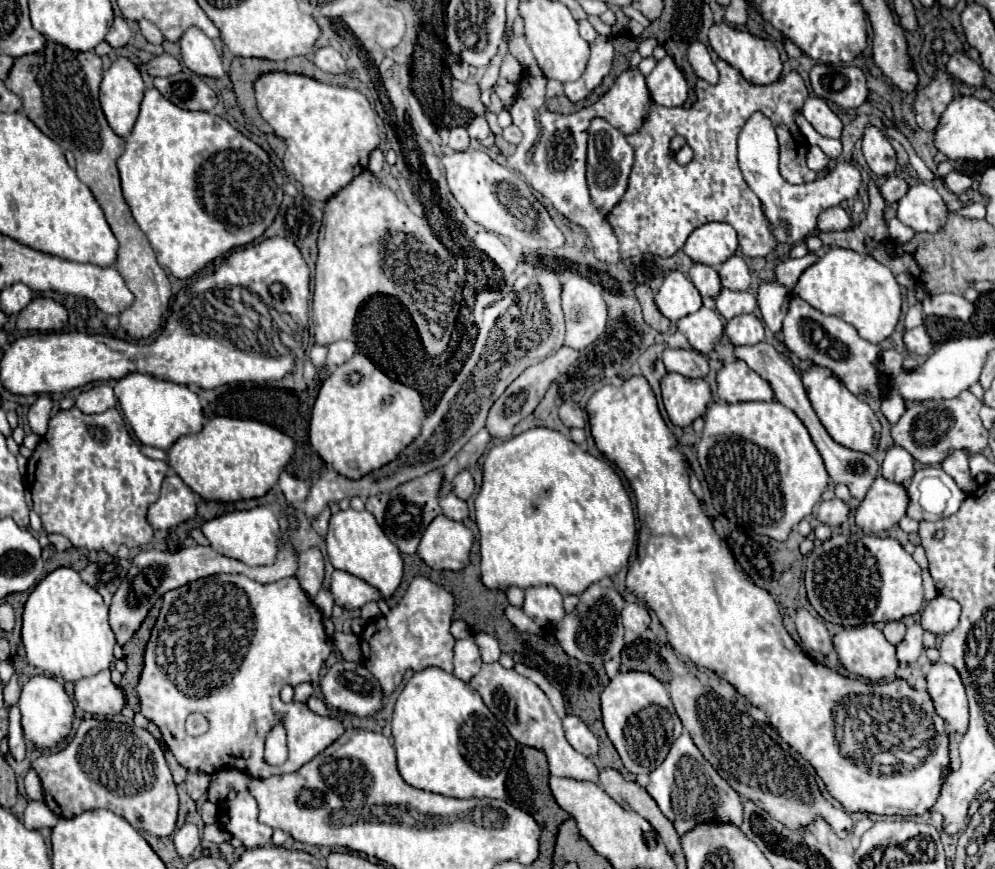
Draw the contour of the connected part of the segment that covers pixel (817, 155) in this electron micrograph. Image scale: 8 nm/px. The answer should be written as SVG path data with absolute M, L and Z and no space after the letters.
M809 146L806 163L808 168L812 168L814 172L822 172L827 168L830 159L822 152L818 146Z

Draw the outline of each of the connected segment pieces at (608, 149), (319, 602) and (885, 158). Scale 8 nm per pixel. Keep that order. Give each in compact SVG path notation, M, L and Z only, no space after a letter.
M594 118L588 130L588 162L586 162L586 180L592 196L592 204L606 216L622 198L628 184L628 174L634 162L634 150L626 142L624 134L610 126L602 118Z
M320 590L314 600L316 600L316 606L324 612L324 618L330 618L332 606L334 606L334 596L332 596L332 592L330 592L330 590Z
M866 126L862 136L862 154L876 176L890 176L896 170L896 152L888 140L888 136L876 128Z

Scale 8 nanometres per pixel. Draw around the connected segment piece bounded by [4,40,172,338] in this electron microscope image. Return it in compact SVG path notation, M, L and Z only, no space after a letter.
M48 40L44 50L16 58L4 84L22 100L22 112L46 136L50 136L64 150L74 152L78 178L92 190L94 198L106 214L114 236L120 242L116 270L122 274L128 290L134 294L134 304L130 304L120 314L120 324L130 336L144 338L160 326L162 310L164 306L168 306L172 288L168 274L158 264L154 250L132 218L132 212L122 196L116 160L124 152L124 138L110 128L100 108L98 88L102 82L102 72L102 58L96 52L74 52L62 44Z

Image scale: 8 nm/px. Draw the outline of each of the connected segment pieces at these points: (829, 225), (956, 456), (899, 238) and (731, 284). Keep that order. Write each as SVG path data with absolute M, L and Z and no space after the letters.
M832 206L820 212L818 216L818 230L820 232L832 232L832 230L848 230L850 228L850 216L842 206Z
M956 450L952 452L944 462L942 462L942 468L946 474L950 474L956 484L964 490L964 492L970 492L974 490L978 484L974 480L970 480L970 470L968 470L968 456L962 452L962 450Z
M892 218L890 222L888 222L888 236L890 236L890 240L894 242L894 244L906 244L906 242L910 242L912 238L914 238L914 230L912 228L908 228L908 226L904 226L898 218Z
M740 256L728 258L720 266L718 274L720 274L722 286L728 290L748 290L748 286L750 286L750 270Z

